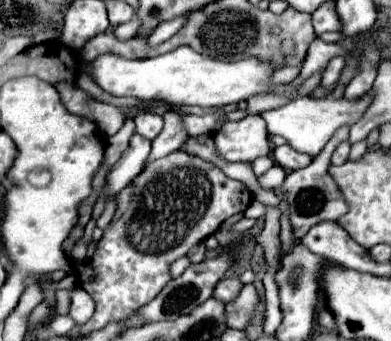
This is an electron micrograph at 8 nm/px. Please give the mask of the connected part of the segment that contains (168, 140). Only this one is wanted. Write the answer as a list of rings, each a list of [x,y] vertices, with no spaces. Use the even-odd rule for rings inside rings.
[[[170,110],[168,114],[164,114],[164,128],[162,132],[152,140],[152,152],[148,160],[156,160],[162,158],[174,150],[180,150],[180,146],[186,142],[188,132],[182,126],[182,116],[180,112]]]

